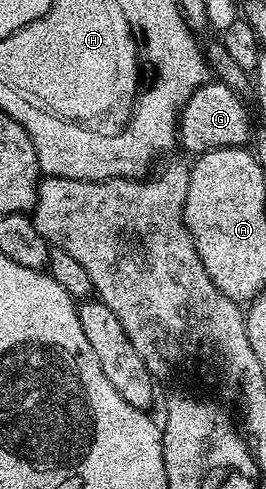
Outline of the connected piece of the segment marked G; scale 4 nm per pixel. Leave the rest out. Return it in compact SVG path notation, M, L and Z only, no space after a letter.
M217 79L207 80L205 85L198 86L178 116L178 145L193 155L201 155L213 149L249 146L250 113L242 100L239 94Z

